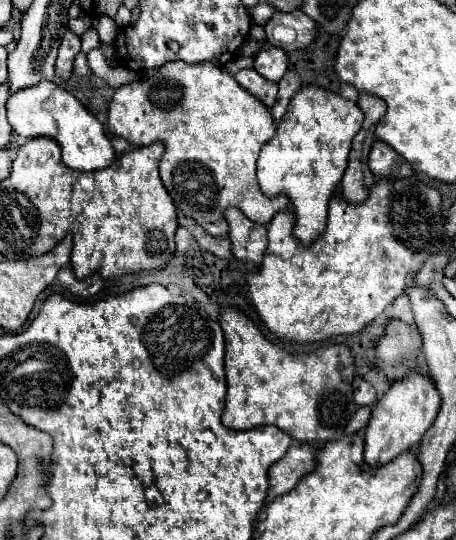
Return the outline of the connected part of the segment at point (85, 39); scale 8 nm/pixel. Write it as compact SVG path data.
M90 28L82 35L81 50L88 54L93 48L97 48L100 44L100 40L97 31L94 28Z

